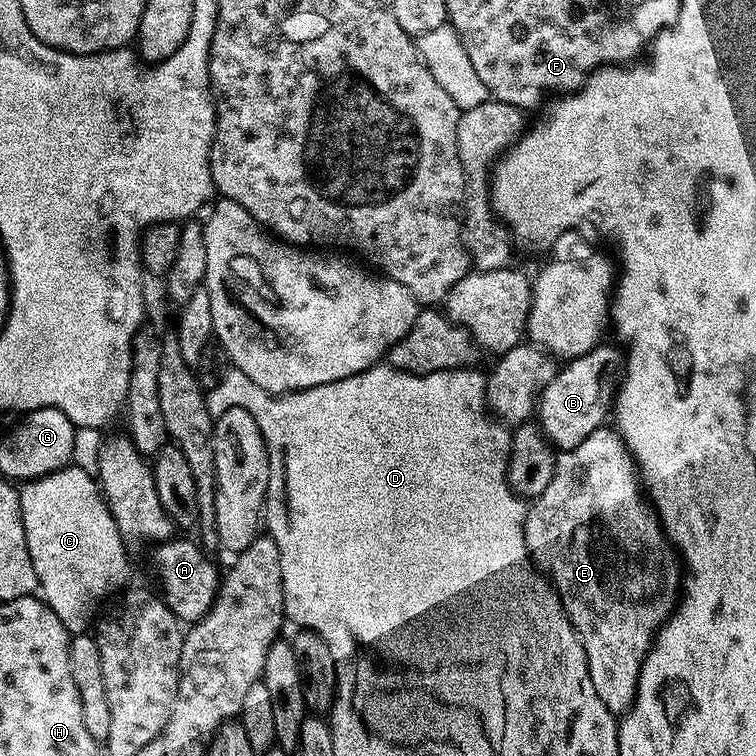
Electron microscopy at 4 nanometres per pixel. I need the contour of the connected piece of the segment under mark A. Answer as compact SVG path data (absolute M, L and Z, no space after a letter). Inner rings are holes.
M169 538L155 545L156 553L152 556L152 564L160 579L159 591L164 603L176 615L177 620L191 626L212 608L216 591L220 588L222 572L221 569L216 569L215 562L208 557L211 555L195 539L176 539Z

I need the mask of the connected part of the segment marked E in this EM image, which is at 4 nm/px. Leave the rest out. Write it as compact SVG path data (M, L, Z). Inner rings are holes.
M605 426L594 430L594 434L590 434L590 438L586 438L586 442L574 446L574 450L560 452L557 455L550 483L546 485L546 490L542 490L542 494L538 494L536 499L531 501L526 522L522 525L522 535L523 546L533 565L547 577L556 593L560 595L564 613L568 615L568 621L571 622L572 629L576 631L579 647L581 649L584 647L582 660L586 665L586 674L591 678L598 698L614 714L627 712L632 707L632 701L636 698L636 679L640 677L640 668L644 664L644 657L647 656L648 649L652 647L652 642L661 625L672 615L678 603L678 593L682 588L682 564L671 540L664 533L660 516L642 491L642 481L638 475L638 469L628 452L628 447L615 427Z

